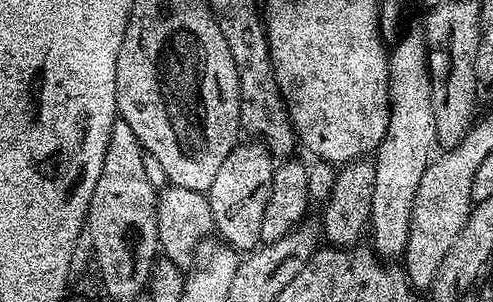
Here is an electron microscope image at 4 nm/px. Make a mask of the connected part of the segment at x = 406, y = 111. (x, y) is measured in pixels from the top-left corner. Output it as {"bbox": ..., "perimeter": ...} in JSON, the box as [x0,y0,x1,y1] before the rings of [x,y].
{"bbox":[370,40,436,262],"perimeter":[[[400,40],[388,56],[388,125],[383,125],[382,139],[374,149],[374,198],[370,206],[370,248],[385,261],[392,262],[404,255],[406,242],[410,238],[410,210],[414,206],[414,194],[418,194],[418,182],[422,182],[422,174],[430,163],[435,144],[436,131],[430,106],[427,53],[423,43]]]}

